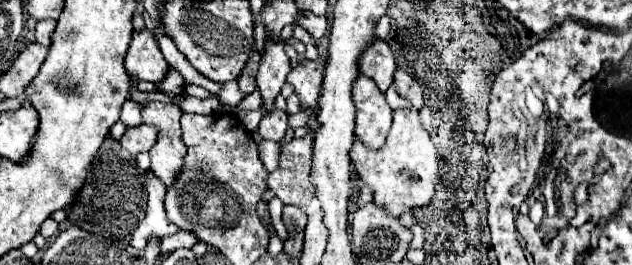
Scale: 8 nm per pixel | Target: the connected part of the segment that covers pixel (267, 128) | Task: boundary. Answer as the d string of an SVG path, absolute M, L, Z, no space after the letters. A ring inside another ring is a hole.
M274 109L274 111L264 111L262 115L262 121L260 121L260 135L264 139L272 139L272 141L280 141L284 137L288 129L288 115L280 109Z

